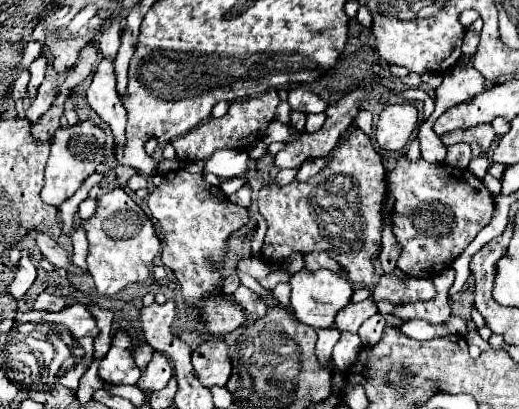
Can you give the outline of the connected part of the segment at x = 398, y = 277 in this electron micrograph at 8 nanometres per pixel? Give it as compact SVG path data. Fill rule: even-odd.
M398 269L392 273L382 273L380 281L372 289L372 299L384 299L390 303L408 303L412 299L434 299L436 289L432 279L408 277Z

